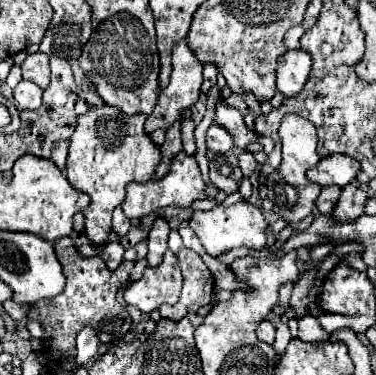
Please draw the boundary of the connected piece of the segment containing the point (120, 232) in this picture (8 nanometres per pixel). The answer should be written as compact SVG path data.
M118 206L116 210L114 210L114 222L112 222L112 230L116 232L116 236L118 238L124 238L126 234L128 234L128 230L130 230L130 220L122 214L122 208Z

